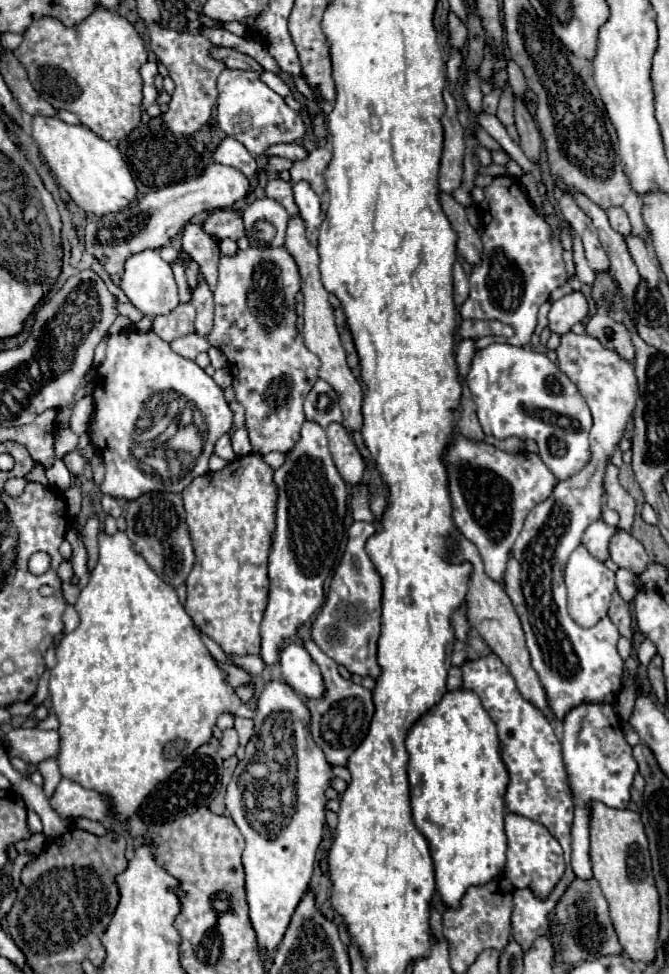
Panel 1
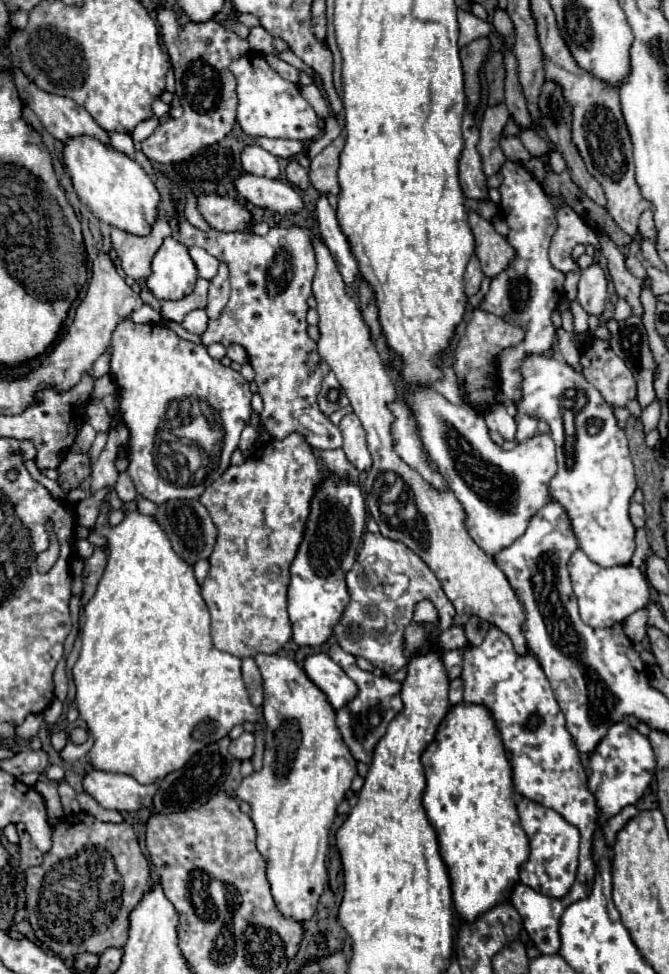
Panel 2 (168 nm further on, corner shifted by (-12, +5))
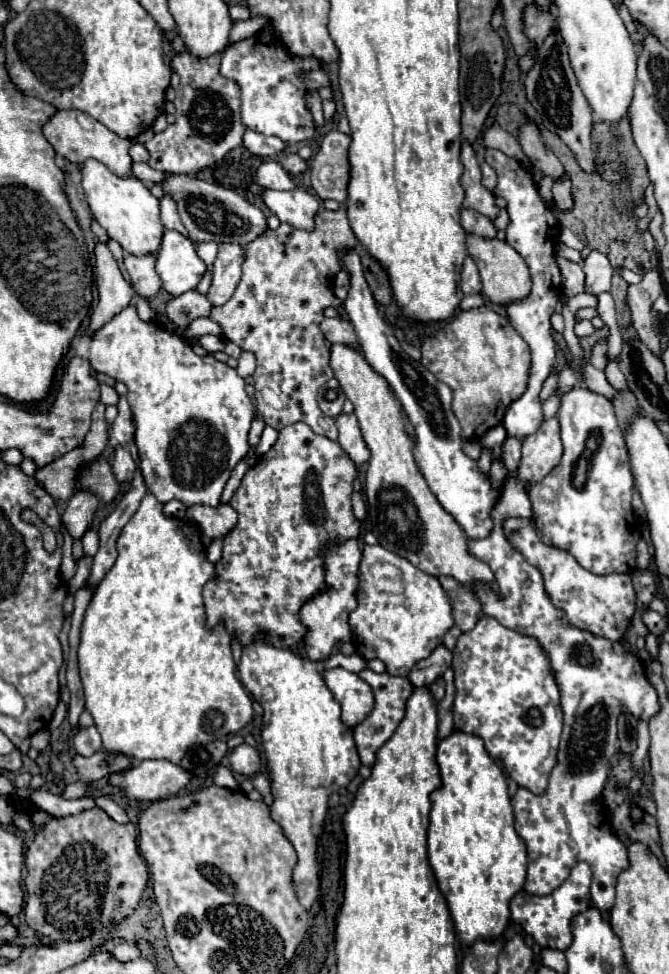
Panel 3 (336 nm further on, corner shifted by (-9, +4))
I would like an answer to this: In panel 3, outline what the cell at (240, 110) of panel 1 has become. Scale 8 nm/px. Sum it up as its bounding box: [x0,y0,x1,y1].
[220,31,322,143]

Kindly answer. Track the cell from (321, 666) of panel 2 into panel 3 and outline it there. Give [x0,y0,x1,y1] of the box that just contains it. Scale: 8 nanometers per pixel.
[324,667,374,727]

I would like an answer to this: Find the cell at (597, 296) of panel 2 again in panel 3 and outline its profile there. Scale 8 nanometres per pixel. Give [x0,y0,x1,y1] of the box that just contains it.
[584,251,612,295]

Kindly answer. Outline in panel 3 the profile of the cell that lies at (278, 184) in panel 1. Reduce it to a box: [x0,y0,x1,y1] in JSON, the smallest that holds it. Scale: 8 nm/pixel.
[280,153,308,175]

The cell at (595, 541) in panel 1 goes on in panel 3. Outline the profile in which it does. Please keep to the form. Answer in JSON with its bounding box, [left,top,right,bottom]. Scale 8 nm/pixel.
[530,389,642,575]

